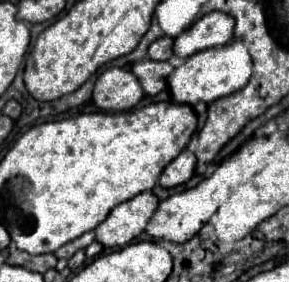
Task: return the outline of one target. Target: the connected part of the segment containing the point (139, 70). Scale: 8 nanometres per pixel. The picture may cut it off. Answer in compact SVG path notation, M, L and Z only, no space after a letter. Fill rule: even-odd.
M143 59L131 67L131 71L137 75L141 81L143 89L147 95L157 95L167 87L167 77L173 71L173 65L169 61L153 61L153 59Z

